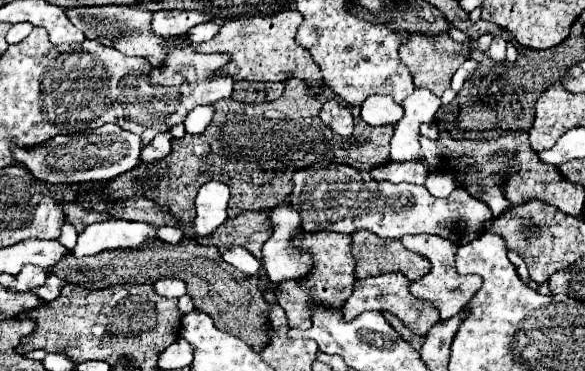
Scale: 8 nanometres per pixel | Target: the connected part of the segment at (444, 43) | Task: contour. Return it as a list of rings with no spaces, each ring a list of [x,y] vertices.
[[[408,33],[408,39],[400,45],[400,59],[412,69],[414,85],[416,87],[428,87],[438,97],[450,87],[450,79],[454,71],[470,57],[470,41],[458,43],[448,33],[438,33],[434,37],[424,33]]]

